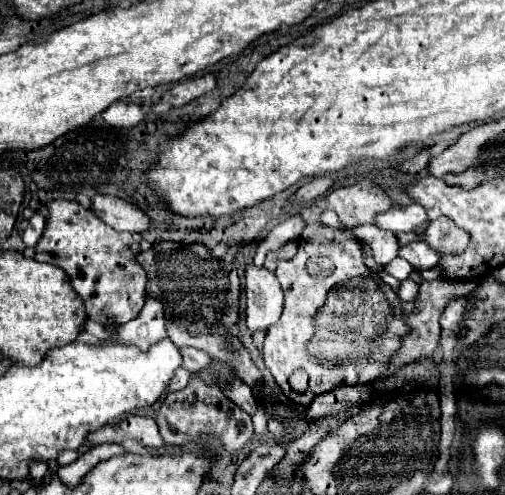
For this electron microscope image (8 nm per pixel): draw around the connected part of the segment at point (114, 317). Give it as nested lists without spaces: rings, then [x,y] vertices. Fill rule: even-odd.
[[[51,201],[47,203],[49,207],[49,219],[45,233],[41,241],[35,247],[35,259],[45,261],[51,265],[61,267],[65,273],[71,277],[71,287],[83,297],[85,309],[89,319],[105,325],[105,327],[115,327],[123,325],[139,315],[145,303],[145,283],[147,283],[147,273],[143,267],[137,263],[135,255],[141,251],[139,249],[139,237],[131,233],[117,233],[113,227],[107,227],[91,209],[81,207],[77,201]]]

